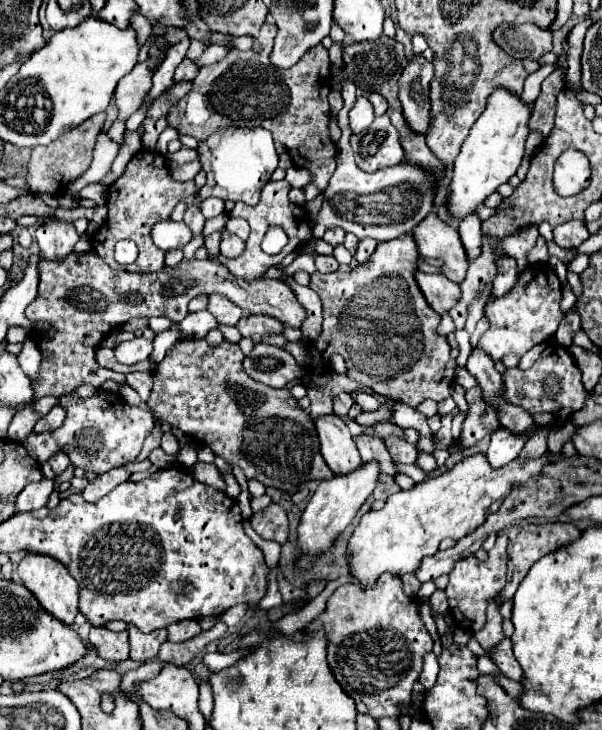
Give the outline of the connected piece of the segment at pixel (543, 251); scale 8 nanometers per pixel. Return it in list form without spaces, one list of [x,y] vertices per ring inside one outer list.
[[[539,237],[535,249],[529,253],[529,263],[531,263],[531,265],[535,265],[535,263],[545,263],[547,257],[549,257],[549,253],[547,253],[547,241],[543,241],[543,237]]]

